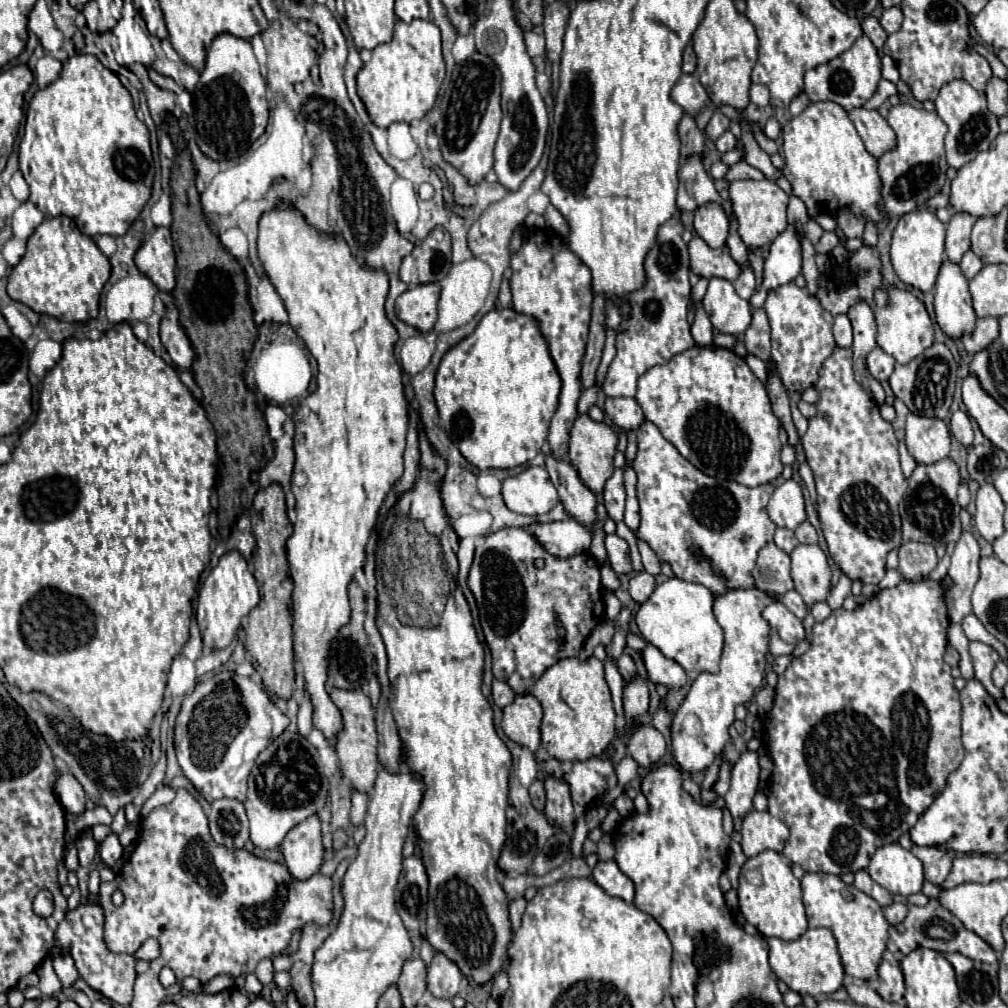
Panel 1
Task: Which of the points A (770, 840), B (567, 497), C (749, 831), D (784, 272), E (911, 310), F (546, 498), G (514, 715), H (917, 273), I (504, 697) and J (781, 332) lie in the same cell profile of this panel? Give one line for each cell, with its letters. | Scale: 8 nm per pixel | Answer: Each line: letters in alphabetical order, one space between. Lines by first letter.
A C
B
D
E
F
G
H
I
J

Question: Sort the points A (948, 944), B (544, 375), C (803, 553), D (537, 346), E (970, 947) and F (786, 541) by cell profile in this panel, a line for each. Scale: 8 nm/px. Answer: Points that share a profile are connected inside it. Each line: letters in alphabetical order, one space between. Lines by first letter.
A E
B D
C
F

